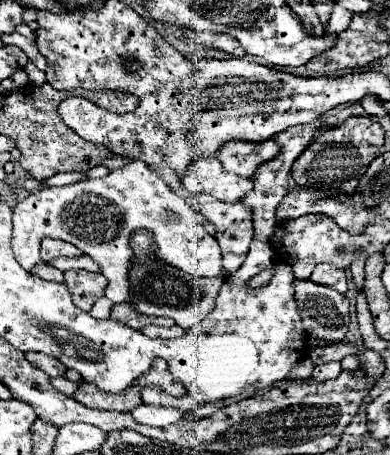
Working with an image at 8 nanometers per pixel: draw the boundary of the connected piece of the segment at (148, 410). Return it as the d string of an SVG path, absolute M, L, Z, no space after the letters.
M140 404L132 410L132 416L146 426L170 426L178 422L186 412L172 408L172 406L154 406L154 404Z

